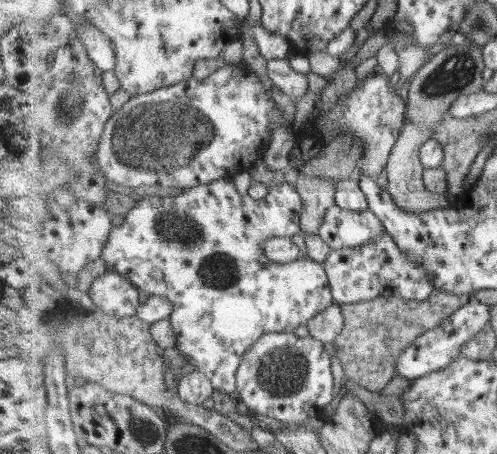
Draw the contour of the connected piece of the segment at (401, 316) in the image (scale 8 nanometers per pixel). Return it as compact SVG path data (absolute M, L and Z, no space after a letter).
M436 289L424 301L408 299L399 295L381 295L372 299L355 303L340 303L344 314L344 329L333 342L337 356L342 362L345 378L353 376L363 378L355 383L365 389L379 393L391 382L391 378L399 375L396 370L401 353L427 331L439 326L447 316L473 300L472 294L455 294Z

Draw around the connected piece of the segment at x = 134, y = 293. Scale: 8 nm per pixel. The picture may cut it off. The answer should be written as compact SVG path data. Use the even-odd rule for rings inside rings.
M112 270L98 276L88 294L97 307L118 317L137 316L137 307L144 300L142 291L131 280Z

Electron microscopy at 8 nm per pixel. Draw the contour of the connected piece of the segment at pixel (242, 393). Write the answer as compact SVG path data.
M292 332L263 335L244 354L237 373L236 401L243 411L258 413L285 423L318 423L338 401L335 399L335 378L331 370L329 352L320 340L311 334L299 337Z

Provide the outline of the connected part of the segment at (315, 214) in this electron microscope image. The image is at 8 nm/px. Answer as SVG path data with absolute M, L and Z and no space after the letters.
M301 173L297 176L296 189L300 193L304 207L300 215L300 228L306 234L319 234L328 209L336 205L336 184L331 177L311 177Z

